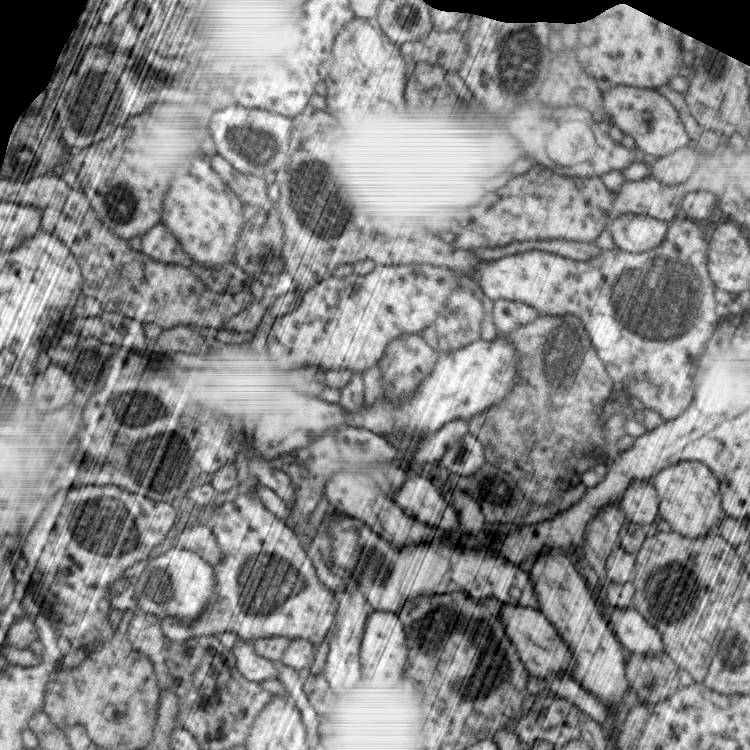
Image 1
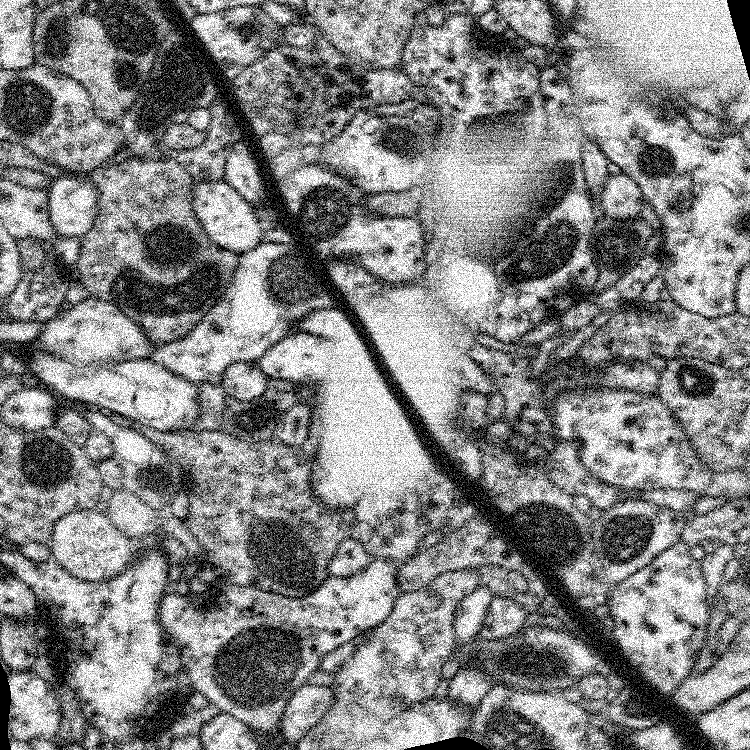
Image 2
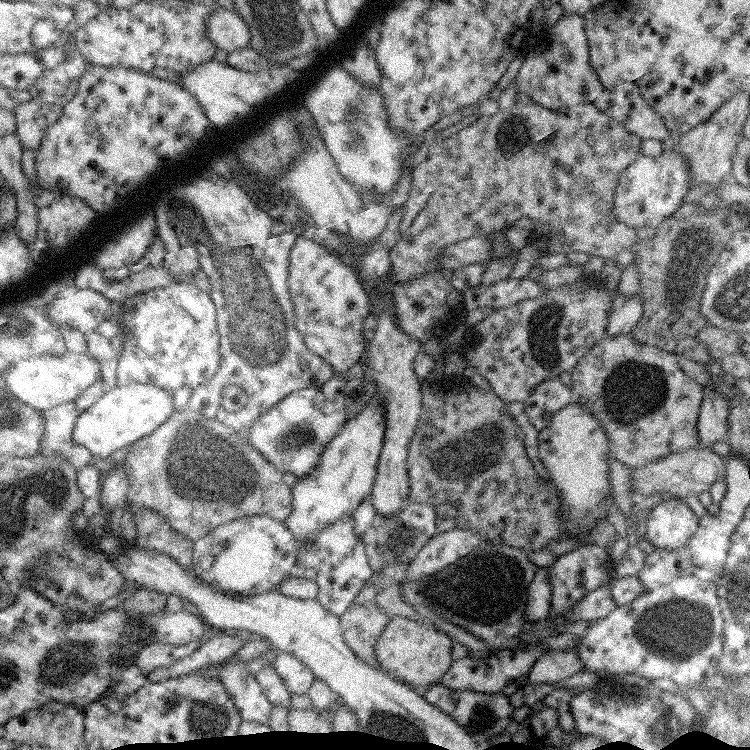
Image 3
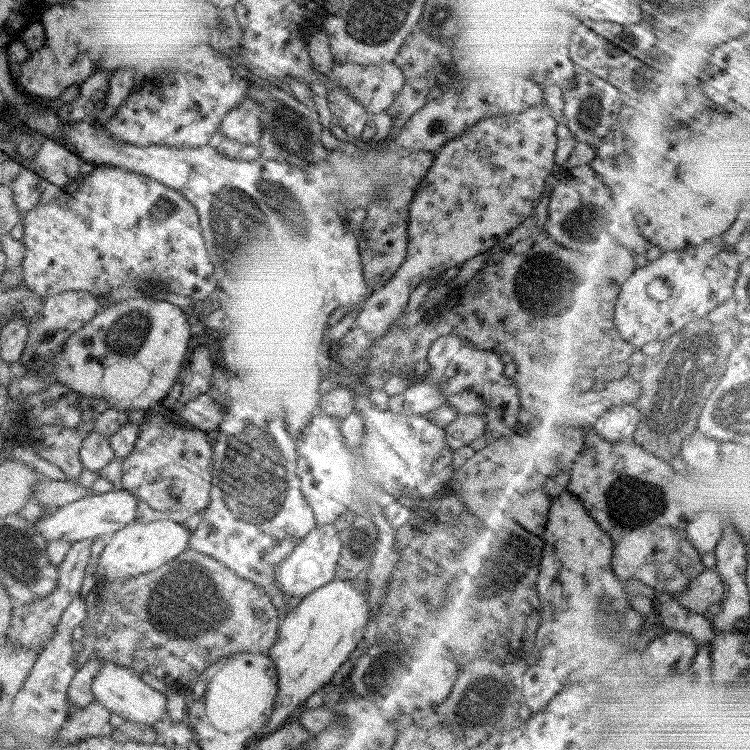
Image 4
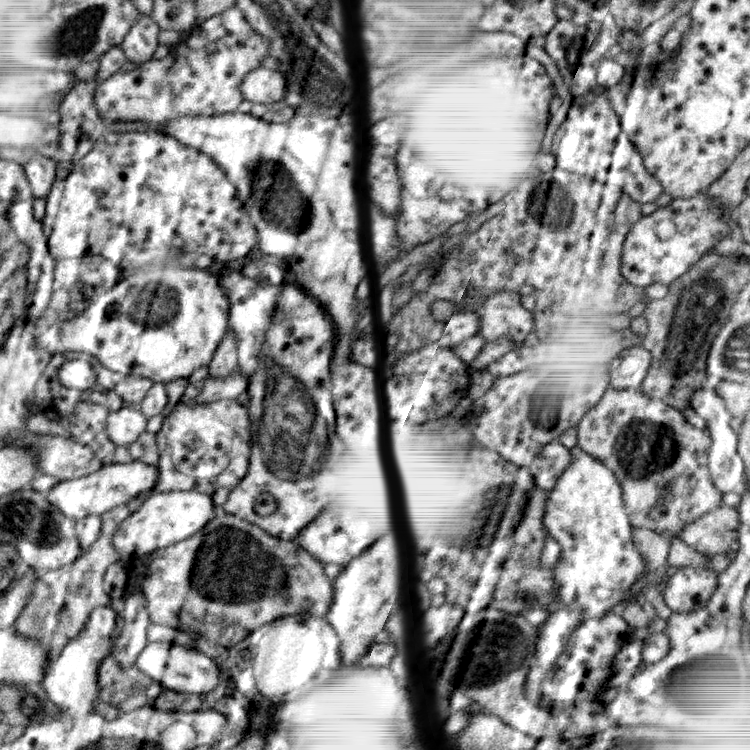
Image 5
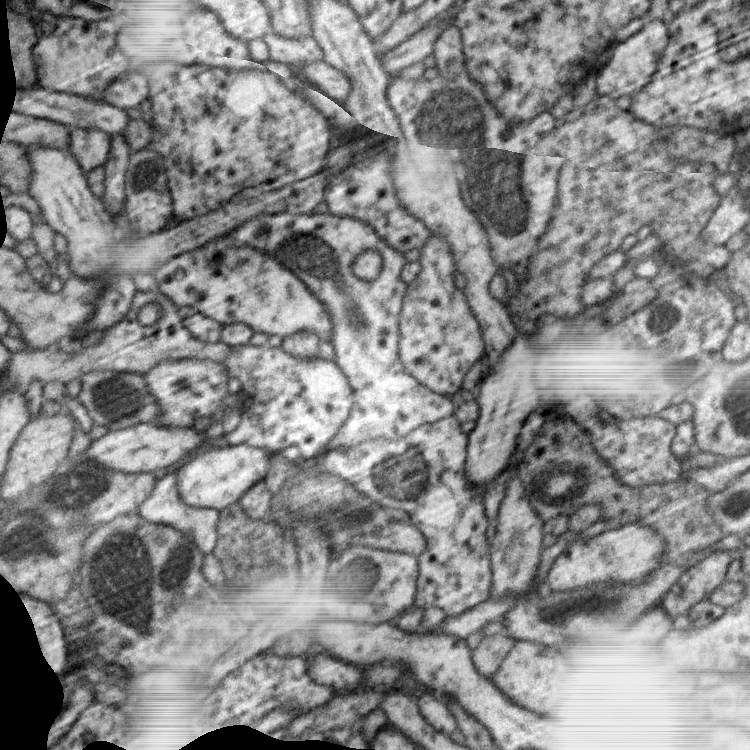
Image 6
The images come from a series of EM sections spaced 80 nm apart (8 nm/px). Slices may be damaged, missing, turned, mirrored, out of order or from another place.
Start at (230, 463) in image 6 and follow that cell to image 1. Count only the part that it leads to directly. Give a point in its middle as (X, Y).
(383, 656)

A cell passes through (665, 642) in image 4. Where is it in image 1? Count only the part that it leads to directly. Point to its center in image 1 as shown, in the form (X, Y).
(732, 263)

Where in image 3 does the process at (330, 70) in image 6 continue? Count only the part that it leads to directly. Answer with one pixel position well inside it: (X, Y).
(353, 119)

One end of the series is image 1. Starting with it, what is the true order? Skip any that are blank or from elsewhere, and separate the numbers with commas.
1, 2, 4, 5, 3, 6

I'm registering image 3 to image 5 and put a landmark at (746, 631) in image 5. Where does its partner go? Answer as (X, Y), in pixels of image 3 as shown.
(723, 579)

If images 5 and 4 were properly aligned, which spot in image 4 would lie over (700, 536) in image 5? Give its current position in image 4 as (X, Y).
(682, 596)

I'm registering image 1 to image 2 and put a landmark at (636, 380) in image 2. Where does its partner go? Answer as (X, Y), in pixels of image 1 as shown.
(158, 252)

